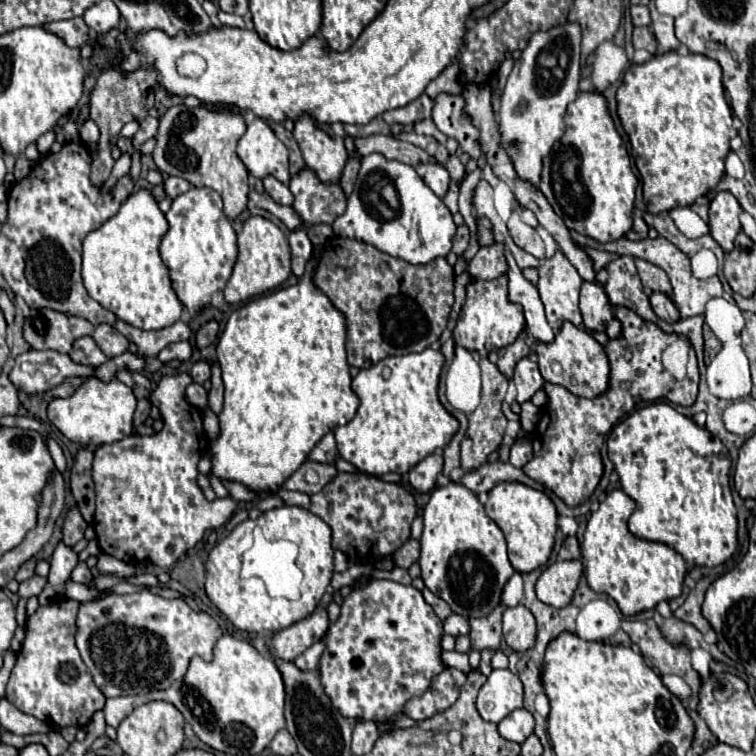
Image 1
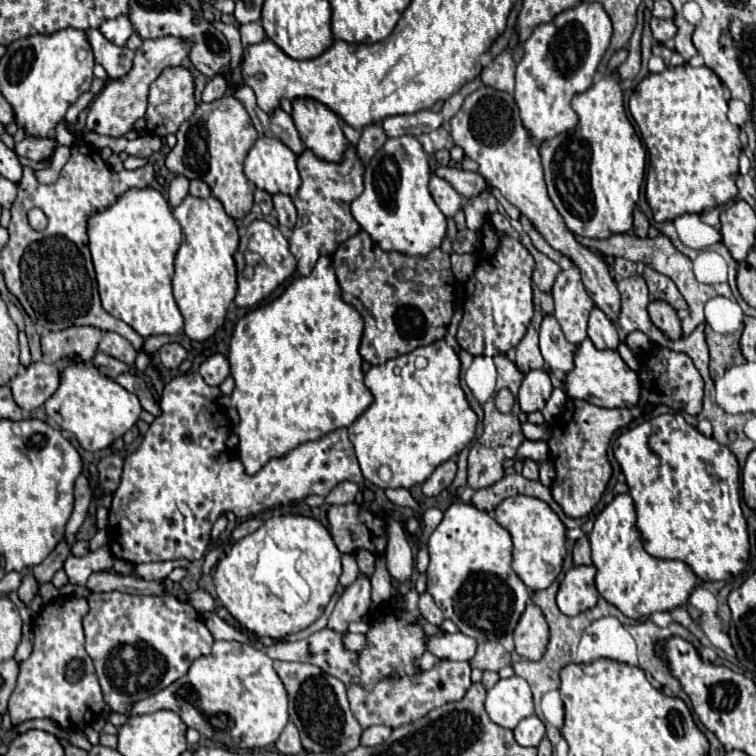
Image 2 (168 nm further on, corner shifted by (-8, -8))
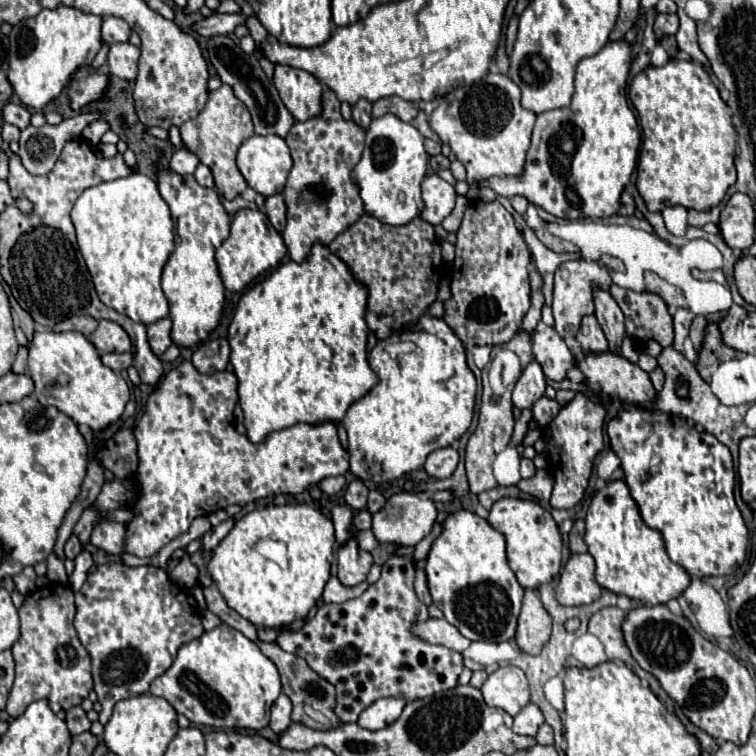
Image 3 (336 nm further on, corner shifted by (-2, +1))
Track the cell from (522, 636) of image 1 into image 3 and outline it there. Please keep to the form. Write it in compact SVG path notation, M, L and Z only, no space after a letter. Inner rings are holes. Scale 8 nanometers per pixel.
M525 589L523 609L517 623L515 641L521 651L537 655L551 633L551 617L545 611L539 595L533 589Z

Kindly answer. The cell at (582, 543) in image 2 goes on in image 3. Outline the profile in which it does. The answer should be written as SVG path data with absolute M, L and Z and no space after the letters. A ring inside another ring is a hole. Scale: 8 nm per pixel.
M579 519L573 523L573 529L569 533L569 549L571 553L585 553L587 551L587 545L583 541L585 537L585 523Z

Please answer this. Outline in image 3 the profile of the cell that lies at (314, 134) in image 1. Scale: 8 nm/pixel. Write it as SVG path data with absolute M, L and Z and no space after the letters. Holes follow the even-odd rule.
M277 65L273 83L281 95L281 101L297 121L309 121L321 115L323 85L311 73Z

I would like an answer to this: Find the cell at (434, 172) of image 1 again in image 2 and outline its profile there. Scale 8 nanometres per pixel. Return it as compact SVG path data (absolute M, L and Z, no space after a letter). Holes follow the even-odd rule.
M431 176L429 190L431 190L435 204L445 214L445 218L453 218L463 208L463 196L447 180L439 176Z

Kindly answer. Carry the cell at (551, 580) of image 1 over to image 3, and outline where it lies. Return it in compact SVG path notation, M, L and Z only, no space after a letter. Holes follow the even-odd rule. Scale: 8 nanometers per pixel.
M589 553L571 555L562 568L559 583L555 587L557 601L561 605L585 605L593 603L601 595L601 587L595 581L595 561Z

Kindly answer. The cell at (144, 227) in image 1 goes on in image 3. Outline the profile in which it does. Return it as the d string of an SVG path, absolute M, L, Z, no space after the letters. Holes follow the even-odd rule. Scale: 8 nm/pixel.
M131 173L129 177L89 187L75 201L71 219L99 299L135 323L151 325L165 319L169 305L161 289L161 273L175 251L175 225L157 183L149 175Z

